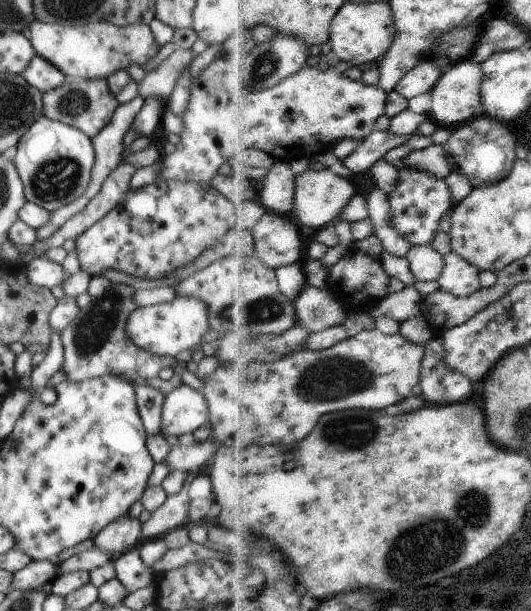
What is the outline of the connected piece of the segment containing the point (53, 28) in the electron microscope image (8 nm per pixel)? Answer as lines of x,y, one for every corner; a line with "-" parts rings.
35,19
26,36
35,53
57,67
67,79
107,80
112,73
125,71
129,65
140,65
143,68
160,50
149,25
127,25
113,20
70,26
48,24

